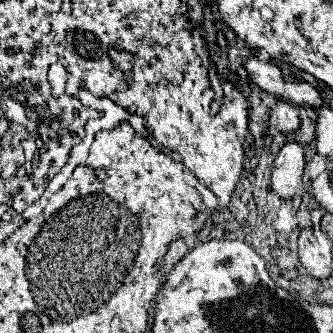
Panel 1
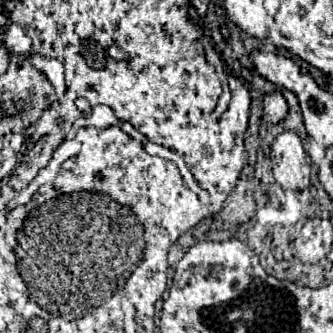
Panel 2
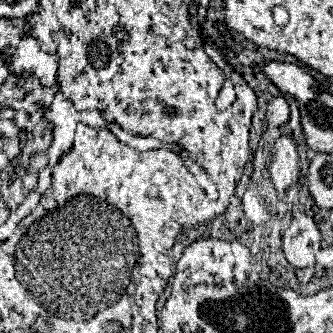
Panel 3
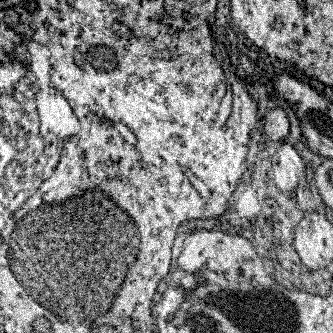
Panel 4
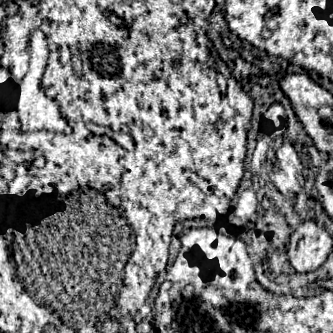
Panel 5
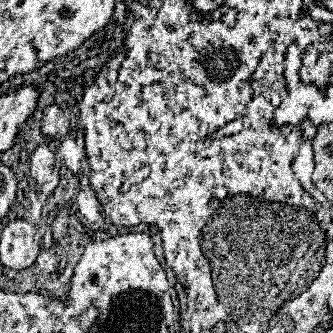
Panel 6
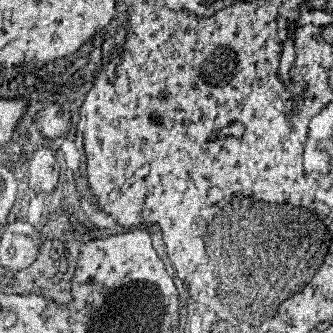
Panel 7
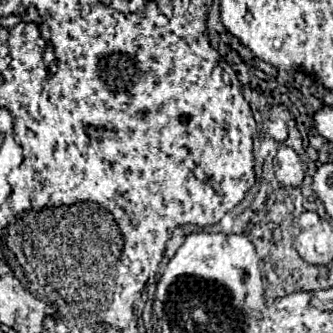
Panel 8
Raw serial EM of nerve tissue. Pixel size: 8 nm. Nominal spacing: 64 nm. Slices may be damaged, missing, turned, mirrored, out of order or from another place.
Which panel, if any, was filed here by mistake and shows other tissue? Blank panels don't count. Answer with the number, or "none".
none

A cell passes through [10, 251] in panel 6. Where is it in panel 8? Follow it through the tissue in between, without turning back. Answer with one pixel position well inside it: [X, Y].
[316, 240]

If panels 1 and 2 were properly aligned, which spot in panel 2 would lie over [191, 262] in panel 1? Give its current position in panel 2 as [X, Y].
[189, 267]

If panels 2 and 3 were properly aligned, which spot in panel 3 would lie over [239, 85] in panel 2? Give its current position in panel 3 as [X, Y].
[244, 83]

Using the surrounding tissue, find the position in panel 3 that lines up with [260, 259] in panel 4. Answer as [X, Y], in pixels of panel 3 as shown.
[252, 265]

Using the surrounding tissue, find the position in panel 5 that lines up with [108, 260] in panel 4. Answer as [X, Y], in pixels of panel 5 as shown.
[109, 257]

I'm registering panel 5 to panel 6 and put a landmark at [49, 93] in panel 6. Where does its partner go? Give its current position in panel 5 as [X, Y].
[281, 91]

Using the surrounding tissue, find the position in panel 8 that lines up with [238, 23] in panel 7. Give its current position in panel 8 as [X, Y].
[96, 27]

